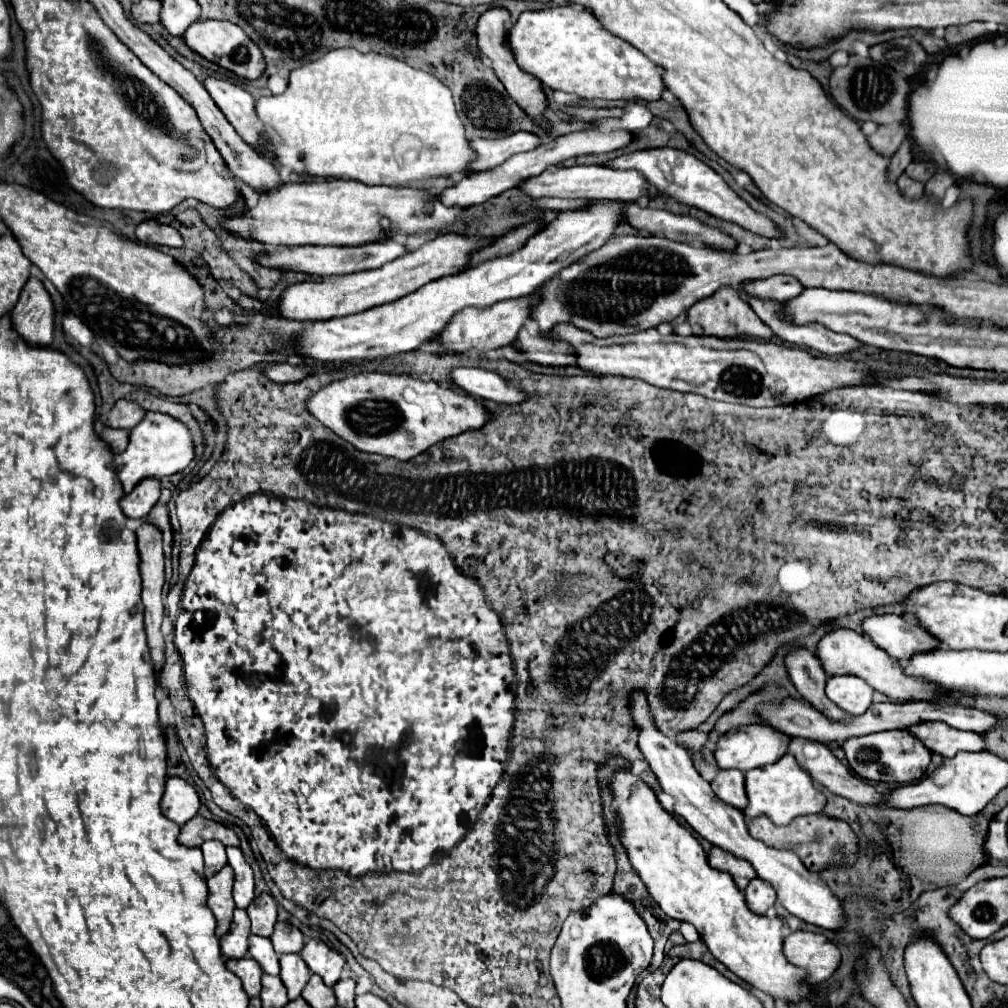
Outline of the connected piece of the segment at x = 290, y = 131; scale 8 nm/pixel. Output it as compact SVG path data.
M335 48L329 50L321 60L309 62L297 70L291 72L289 76L289 86L281 96L263 96L257 100L255 104L255 114L257 118L275 130L279 140L259 140L259 146L273 156L273 164L277 166L287 166L291 168L291 172L295 174L303 174L303 176L311 176L311 178L353 178L353 180L361 180L365 184L385 184L385 186L405 186L411 182L421 182L421 180L435 180L435 178L449 178L451 182L459 182L465 176L475 174L471 170L471 164L475 160L475 150L469 146L469 140L465 138L465 126L461 122L461 118L457 116L453 98L451 98L451 90L439 82L433 74L413 68L409 64L405 64L403 60L391 58L391 56L383 56L377 52L359 52L355 48Z

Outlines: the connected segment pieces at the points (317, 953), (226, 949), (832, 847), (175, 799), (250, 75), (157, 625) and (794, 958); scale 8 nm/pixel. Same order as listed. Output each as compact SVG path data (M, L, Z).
M311 938L303 952L301 952L305 964L311 968L313 974L319 974L327 986L333 986L341 978L341 970L345 966L345 958L329 948L323 940Z
M235 908L231 930L219 940L221 942L221 954L223 958L243 958L247 954L247 938L249 938L249 916L245 910Z
M811 814L811 816L797 816L787 826L775 826L765 816L759 816L757 820L749 822L749 834L761 842L765 842L771 848L781 850L793 850L805 868L809 870L823 870L831 862L841 862L841 852L845 850L847 862L853 862L855 848L857 848L857 836L851 832L851 828L845 822L839 822L835 818L827 818L823 814Z
M177 776L167 780L165 794L161 800L161 812L169 820L183 826L187 820L191 820L197 814L199 804L201 804L199 794L191 784L187 784L183 778Z
M197 20L193 22L187 32L183 34L185 42L189 48L193 48L195 52L199 52L201 56L205 56L207 60L235 72L241 78L247 80L255 80L265 72L265 58L261 54L261 50L257 48L257 44L233 22L219 22L219 20Z
M141 522L137 528L137 546L139 546L139 556L141 556L141 576L143 576L143 604L145 604L145 632L147 632L147 642L151 648L151 658L155 664L155 670L159 672L163 666L163 634L161 634L161 620L165 614L163 608L163 584L165 584L165 554L163 554L163 538L161 530L153 522Z
M793 932L783 940L783 954L789 964L805 970L807 984L827 980L839 966L841 954L837 946L823 934Z

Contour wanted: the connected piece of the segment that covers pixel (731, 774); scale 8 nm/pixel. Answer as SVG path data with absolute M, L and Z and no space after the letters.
M719 770L715 780L711 782L713 792L727 804L735 808L743 808L745 804L745 776L739 770Z

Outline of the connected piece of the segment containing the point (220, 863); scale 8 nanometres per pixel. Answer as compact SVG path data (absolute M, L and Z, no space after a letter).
M209 840L201 846L201 850L203 850L203 856L205 856L205 876L211 878L227 864L225 846L217 844L217 840Z

